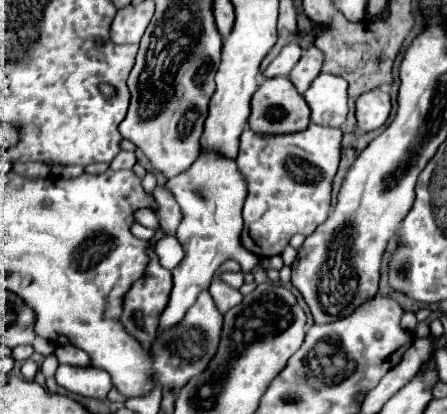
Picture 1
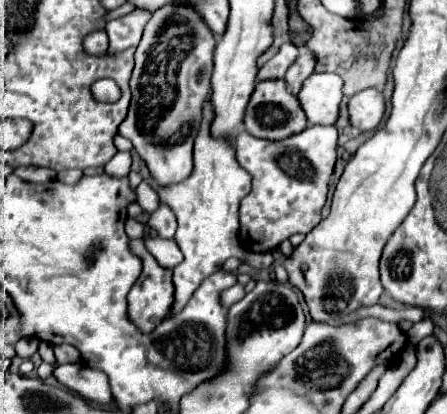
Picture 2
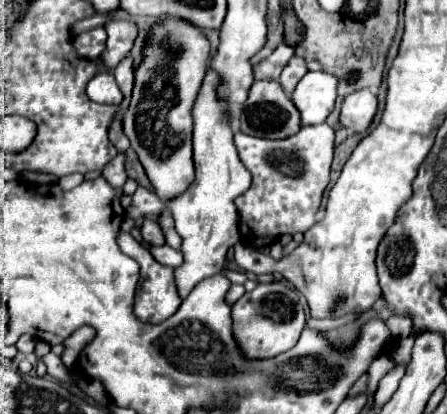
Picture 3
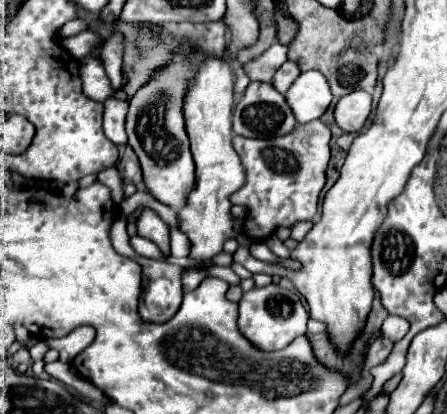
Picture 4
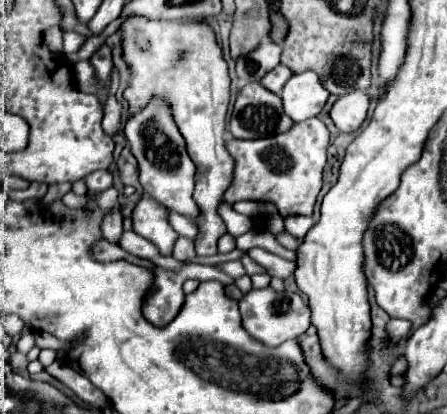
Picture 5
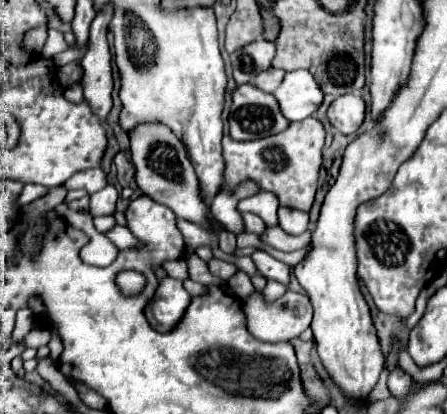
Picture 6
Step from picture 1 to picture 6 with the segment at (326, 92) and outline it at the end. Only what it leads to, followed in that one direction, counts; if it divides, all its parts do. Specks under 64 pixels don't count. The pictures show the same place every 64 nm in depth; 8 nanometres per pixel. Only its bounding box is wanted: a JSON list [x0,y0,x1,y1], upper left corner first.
[274,70,324,122]

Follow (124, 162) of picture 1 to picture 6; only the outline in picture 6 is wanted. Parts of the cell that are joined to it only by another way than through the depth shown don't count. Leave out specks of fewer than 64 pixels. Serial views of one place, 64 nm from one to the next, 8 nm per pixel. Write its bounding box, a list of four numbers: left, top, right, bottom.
[64,168,108,194]

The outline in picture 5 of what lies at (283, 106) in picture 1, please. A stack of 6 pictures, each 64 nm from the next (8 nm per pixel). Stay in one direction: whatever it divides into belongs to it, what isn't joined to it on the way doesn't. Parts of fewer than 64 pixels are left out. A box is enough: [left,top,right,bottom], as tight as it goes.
[230,82,292,138]

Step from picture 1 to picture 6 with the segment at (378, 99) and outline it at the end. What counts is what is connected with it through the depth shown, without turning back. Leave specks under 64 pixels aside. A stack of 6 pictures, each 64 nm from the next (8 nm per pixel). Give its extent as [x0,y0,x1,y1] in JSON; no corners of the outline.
[328,94,366,134]

